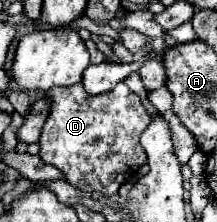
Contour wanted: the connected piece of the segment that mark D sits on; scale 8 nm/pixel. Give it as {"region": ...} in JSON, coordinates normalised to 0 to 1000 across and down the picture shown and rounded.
{"region":[[[571,369],[452,432],[415,432],[378,378],[341,378],[323,396],[230,396],[203,441],[230,459],[230,514],[184,604],[184,712],[286,766],[304,820],[341,829],[378,865],[516,883],[544,865],[562,820],[627,793],[636,757],[673,730],[673,685],[645,658],[645,604],[682,577],[691,514],[664,495],[636,423],[618,423]]]}

